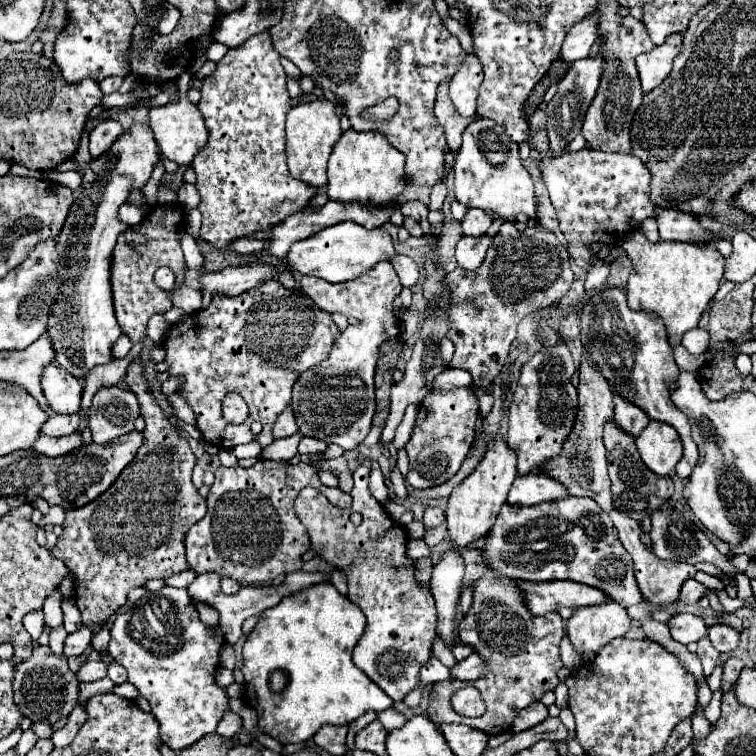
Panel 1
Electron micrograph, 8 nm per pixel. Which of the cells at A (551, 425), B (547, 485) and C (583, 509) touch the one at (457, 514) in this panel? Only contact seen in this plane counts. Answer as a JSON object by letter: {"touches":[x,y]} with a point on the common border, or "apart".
{"A":{"touches":[516,455]},"B":{"touches":[510,488]},"C":{"touches":[495,519]}}

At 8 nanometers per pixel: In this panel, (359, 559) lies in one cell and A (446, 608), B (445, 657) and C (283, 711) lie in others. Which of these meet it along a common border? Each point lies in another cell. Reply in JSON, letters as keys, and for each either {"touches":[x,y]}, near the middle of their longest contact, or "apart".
{"A":{"touches":[435,609]},"B":{"touches":[432,644]},"C":{"touches":[354,647]}}

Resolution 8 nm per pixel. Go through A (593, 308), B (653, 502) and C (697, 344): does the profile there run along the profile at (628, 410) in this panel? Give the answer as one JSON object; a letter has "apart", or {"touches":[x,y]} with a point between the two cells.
{"A":{"touches":[633,404]},"B":{"touches":[622,429]},"C":"apart"}

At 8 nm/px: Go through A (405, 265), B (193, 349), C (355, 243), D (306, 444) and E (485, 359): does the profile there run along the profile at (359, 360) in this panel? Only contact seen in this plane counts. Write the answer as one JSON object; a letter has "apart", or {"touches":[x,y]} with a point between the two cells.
{"A":{"touches":[396,273]},"B":{"touches":[310,367]},"C":{"touches":[347,280]},"D":{"touches":[316,438]},"E":"apart"}

